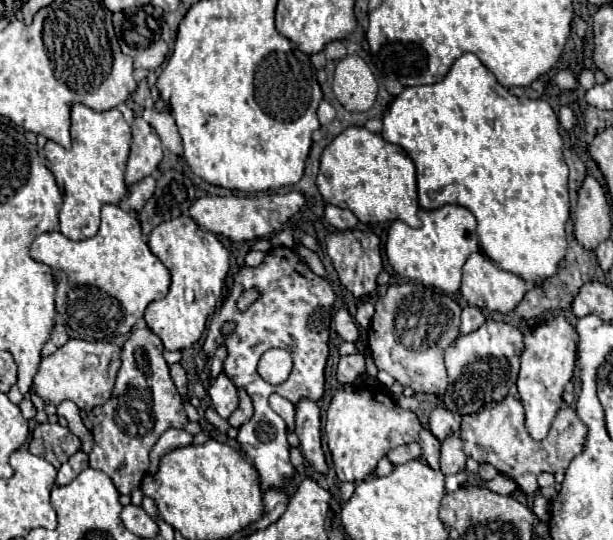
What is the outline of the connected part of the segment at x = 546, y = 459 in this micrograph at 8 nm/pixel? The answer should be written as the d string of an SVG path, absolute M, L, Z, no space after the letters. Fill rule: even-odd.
M507 395L501 403L481 413L465 415L461 421L461 441L467 457L477 463L493 465L499 473L511 477L525 495L537 493L539 473L565 473L571 459L583 451L587 427L581 423L571 407L559 409L555 421L551 423L549 435L543 441L533 441L525 431L525 413L519 399Z

